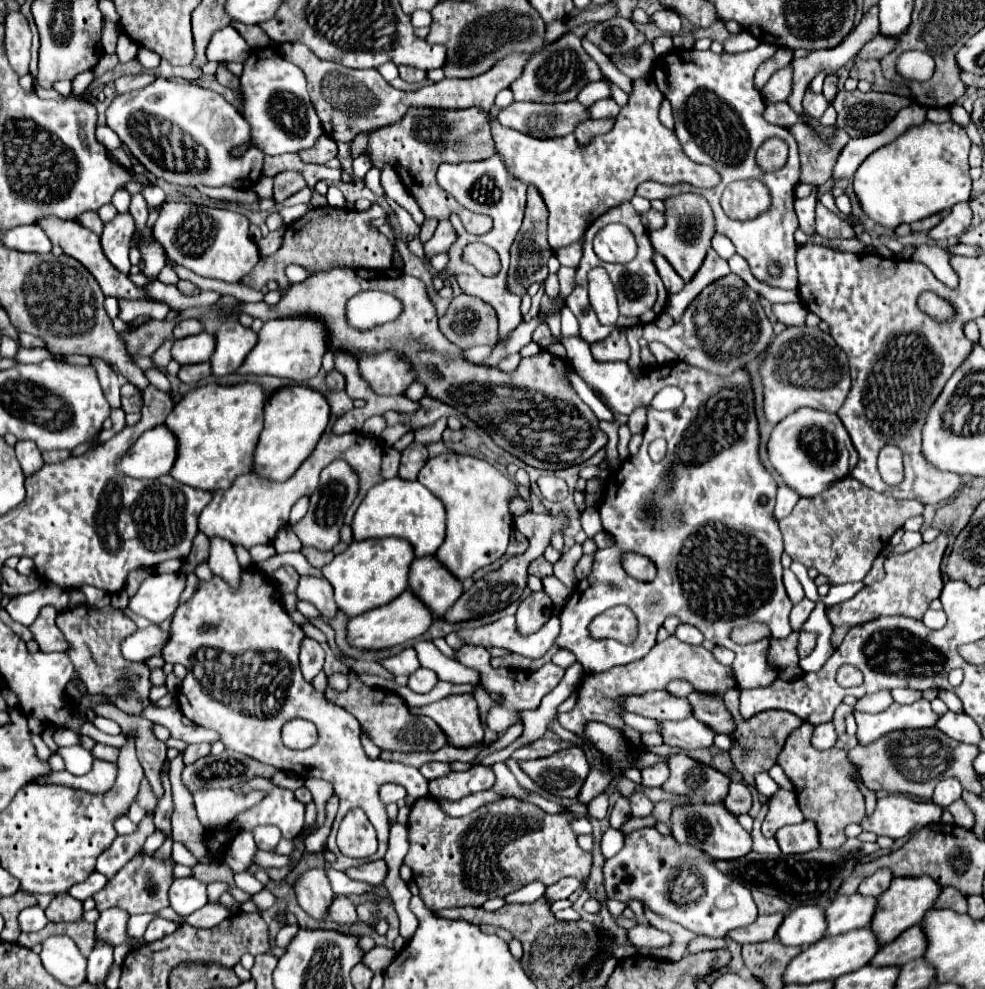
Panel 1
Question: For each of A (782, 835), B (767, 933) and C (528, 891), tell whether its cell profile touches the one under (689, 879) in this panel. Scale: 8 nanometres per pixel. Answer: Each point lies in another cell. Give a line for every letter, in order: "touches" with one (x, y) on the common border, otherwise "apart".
A: apart
B: touches (742, 927)
C: apart

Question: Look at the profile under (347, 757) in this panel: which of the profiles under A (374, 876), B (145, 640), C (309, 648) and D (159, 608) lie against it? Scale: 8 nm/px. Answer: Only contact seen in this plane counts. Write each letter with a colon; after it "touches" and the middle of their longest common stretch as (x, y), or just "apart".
A: touches (363, 862)
B: touches (166, 642)
C: touches (299, 664)
D: touches (175, 610)

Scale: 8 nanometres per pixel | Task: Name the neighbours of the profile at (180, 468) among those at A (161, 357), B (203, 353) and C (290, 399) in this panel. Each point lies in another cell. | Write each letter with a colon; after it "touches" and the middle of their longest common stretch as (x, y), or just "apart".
A: apart
B: apart
C: touches (259, 434)

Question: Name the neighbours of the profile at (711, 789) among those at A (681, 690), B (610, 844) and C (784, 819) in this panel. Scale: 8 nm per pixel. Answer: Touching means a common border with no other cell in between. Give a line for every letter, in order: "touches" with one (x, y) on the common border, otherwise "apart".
A: apart
B: apart
C: apart

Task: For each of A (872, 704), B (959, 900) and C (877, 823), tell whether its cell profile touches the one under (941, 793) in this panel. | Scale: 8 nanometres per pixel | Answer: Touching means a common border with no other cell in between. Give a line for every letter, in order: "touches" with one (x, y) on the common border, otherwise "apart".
A: apart
B: apart
C: touches (936, 803)

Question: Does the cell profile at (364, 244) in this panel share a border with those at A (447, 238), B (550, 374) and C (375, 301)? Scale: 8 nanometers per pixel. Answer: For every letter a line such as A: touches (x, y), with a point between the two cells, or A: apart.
A: apart
B: touches (355, 268)
C: apart

